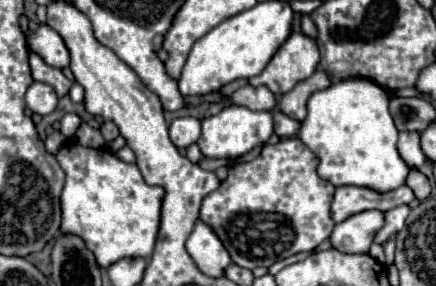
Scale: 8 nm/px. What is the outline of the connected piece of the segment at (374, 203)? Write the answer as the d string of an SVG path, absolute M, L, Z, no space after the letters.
M340 186L336 188L334 202L332 202L332 220L342 222L358 212L364 210L392 210L396 206L406 204L412 200L412 190L406 186L400 186L392 192L376 192L370 188L360 188L360 186Z

